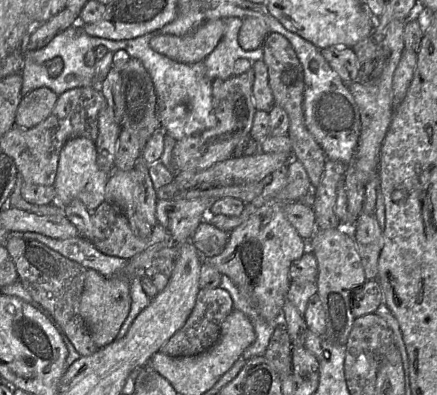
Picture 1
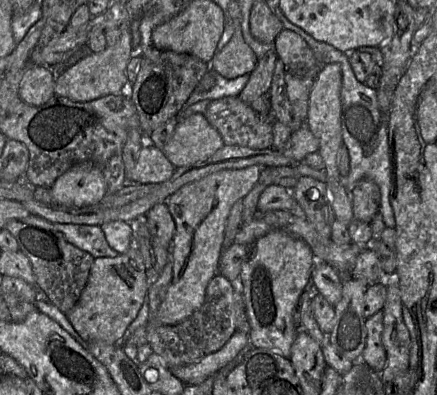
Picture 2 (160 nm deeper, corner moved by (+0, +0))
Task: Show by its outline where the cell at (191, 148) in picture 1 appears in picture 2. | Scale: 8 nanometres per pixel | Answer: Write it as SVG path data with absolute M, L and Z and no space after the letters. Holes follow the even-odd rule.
M269 50L261 59L258 59L255 70L238 95L241 100L251 104L258 97L269 92L277 59L275 50Z

